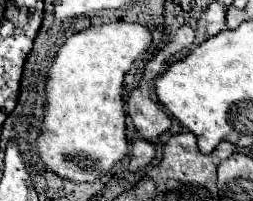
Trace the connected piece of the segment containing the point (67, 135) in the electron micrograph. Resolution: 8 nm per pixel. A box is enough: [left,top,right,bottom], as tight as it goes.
[37,22,151,182]

